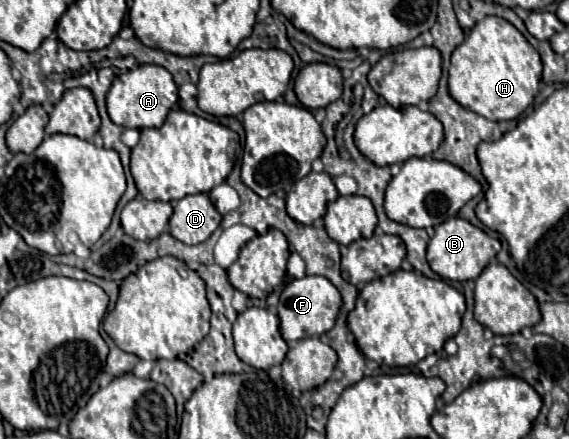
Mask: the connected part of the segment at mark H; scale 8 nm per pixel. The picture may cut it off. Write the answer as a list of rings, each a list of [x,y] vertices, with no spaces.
[[[486,17],[476,23],[464,43],[452,53],[450,95],[466,109],[490,119],[508,121],[522,115],[538,95],[542,61],[526,37],[502,17]]]

